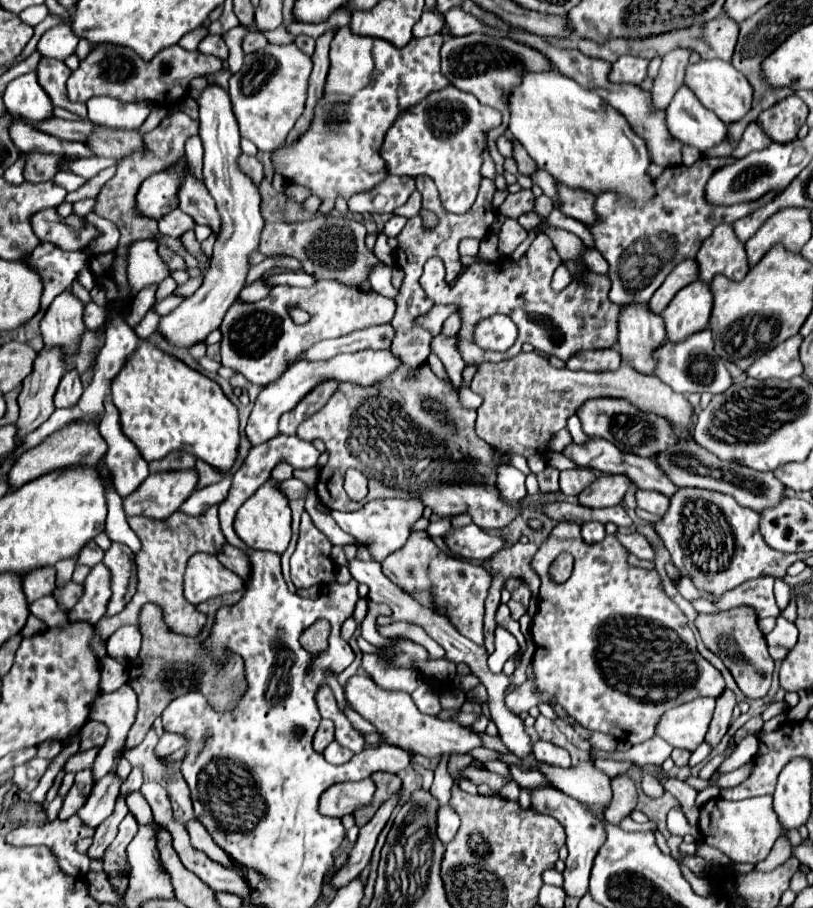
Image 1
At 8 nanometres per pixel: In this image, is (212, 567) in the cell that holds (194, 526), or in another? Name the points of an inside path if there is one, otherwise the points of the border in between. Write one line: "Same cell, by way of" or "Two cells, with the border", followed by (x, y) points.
Two cells, with the border (197, 607), (194, 606), (185, 597), (184, 594), (184, 574), (187, 568), (188, 560), (195, 553), (200, 552), (212, 553), (213, 555), (216, 555)

